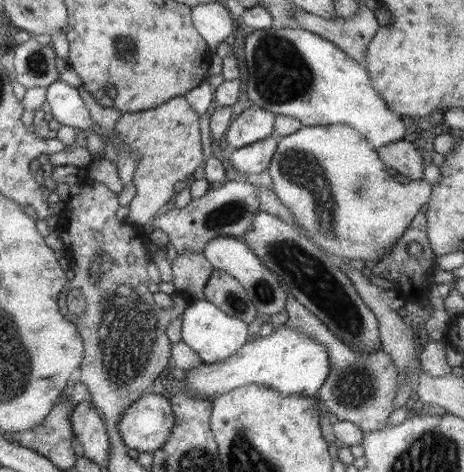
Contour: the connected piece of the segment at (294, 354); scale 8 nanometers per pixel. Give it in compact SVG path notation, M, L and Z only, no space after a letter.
M280 324L274 332L246 343L226 360L207 365L201 363L186 370L180 382L186 393L205 400L215 399L220 394L250 383L272 387L283 396L298 394L313 398L330 372L328 366L328 353L317 340Z

